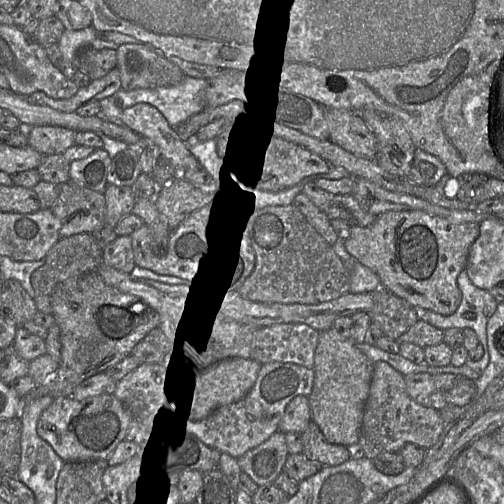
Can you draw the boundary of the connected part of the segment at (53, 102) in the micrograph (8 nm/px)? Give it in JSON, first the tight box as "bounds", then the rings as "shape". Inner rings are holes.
{"bounds":[27,67,120,113],"shape":[[[115,67],[103,78],[92,80],[86,87],[79,88],[69,99],[54,99],[39,91],[30,94],[27,99],[32,104],[46,105],[61,112],[72,113],[80,106],[110,97],[120,89],[120,71]]]}

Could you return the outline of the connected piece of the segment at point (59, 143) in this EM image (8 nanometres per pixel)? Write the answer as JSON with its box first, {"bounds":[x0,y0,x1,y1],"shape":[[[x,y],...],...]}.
{"bounds":[26,126,77,155],"shape":[[[35,126],[26,128],[28,145],[42,155],[63,154],[75,144],[77,132],[61,126]]]}

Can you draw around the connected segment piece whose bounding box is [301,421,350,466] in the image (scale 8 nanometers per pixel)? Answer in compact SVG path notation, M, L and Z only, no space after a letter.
M311 421L301 434L302 453L324 466L337 466L350 459L346 446L329 443L318 426Z

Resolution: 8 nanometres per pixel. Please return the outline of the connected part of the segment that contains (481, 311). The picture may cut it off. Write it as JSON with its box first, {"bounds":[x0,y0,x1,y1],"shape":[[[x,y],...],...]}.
{"bounds":[418,269,498,351],"shape":[[[465,269],[458,275],[457,285],[461,292],[461,303],[453,314],[444,316],[430,310],[418,310],[418,319],[441,330],[470,328],[477,334],[483,350],[489,351],[487,323],[496,311],[498,302],[489,291],[476,287]]]}

